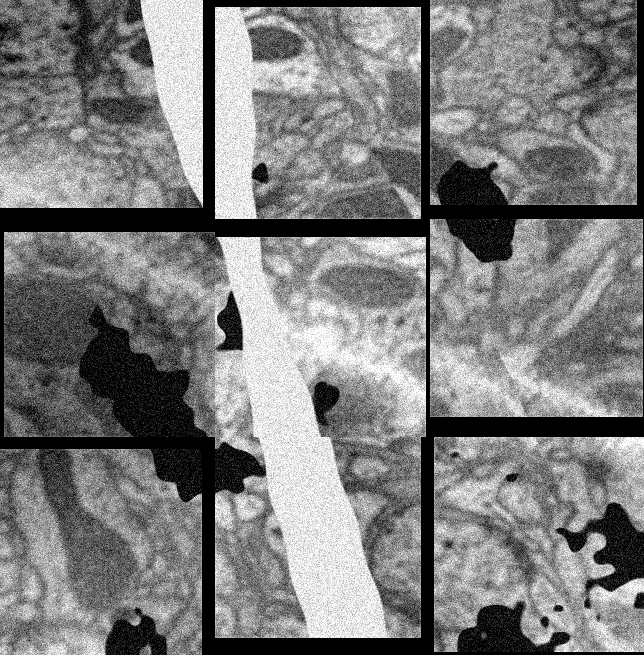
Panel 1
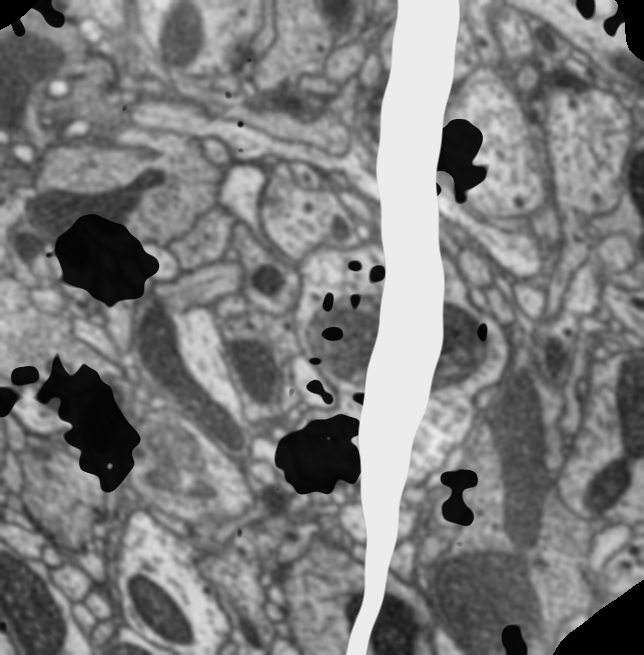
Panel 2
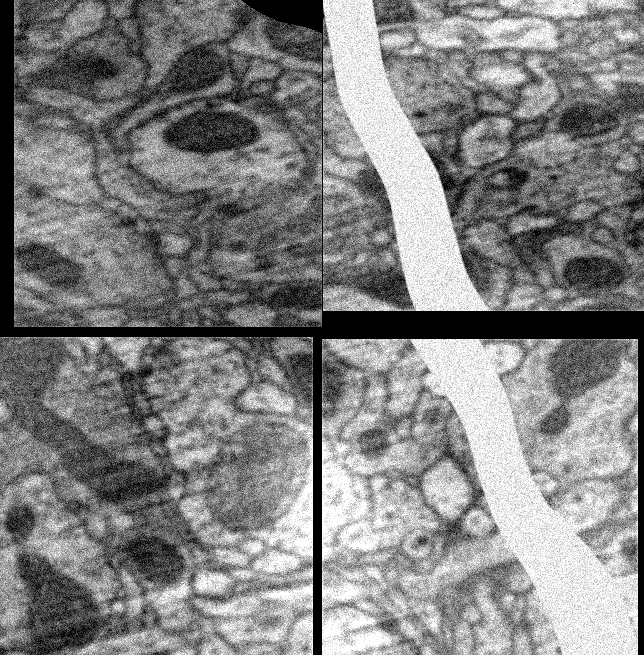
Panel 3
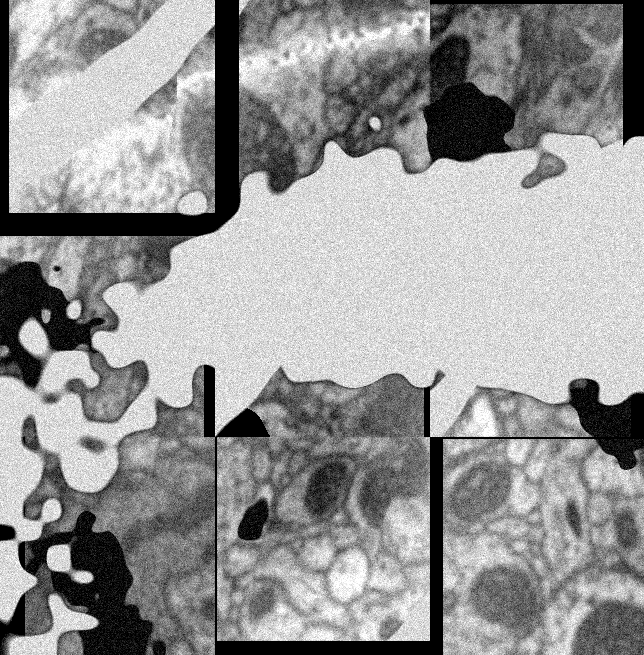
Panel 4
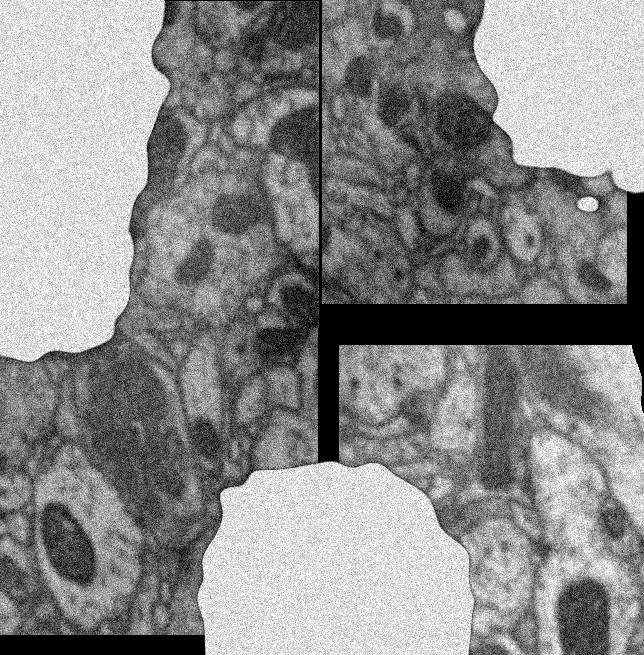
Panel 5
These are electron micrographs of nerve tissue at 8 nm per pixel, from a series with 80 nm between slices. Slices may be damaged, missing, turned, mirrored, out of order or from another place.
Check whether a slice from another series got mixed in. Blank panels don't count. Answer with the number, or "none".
none

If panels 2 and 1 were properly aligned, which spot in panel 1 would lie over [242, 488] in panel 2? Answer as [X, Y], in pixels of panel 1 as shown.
[285, 189]

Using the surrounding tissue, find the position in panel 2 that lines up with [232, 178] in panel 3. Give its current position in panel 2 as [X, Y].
[177, 562]

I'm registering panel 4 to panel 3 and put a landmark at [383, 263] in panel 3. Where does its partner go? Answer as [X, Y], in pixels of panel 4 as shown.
[235, 601]

